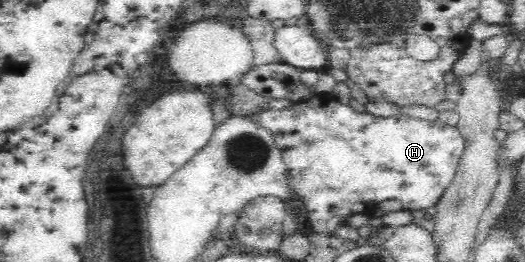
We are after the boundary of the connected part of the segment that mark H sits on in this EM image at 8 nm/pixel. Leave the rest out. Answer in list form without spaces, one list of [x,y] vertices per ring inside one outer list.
[[[322,95],[309,102],[292,104],[280,111],[270,109],[260,114],[251,114],[251,118],[273,132],[287,166],[290,190],[295,191],[305,204],[310,231],[317,233],[333,234],[350,215],[363,214],[365,209],[389,199],[400,201],[402,208],[409,211],[436,207],[443,203],[443,195],[453,183],[464,152],[464,137],[459,129],[439,119],[425,120],[405,113],[387,118],[367,112],[357,113],[349,104]]]

